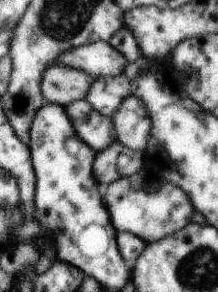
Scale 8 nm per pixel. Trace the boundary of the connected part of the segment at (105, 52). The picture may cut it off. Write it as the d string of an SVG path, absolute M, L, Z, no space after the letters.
M106 41L90 42L68 50L60 54L57 61L62 62L64 66L86 72L92 78L118 76L128 63L126 58Z

